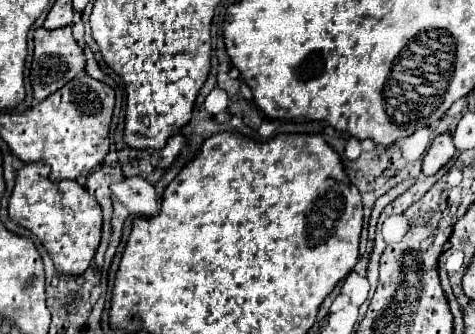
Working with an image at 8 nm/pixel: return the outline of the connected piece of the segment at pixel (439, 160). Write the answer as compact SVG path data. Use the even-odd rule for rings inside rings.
M440 134L434 138L430 150L424 154L422 160L422 174L424 176L434 176L442 166L446 166L450 162L450 158L454 156L456 148L452 144L452 138L448 134Z

